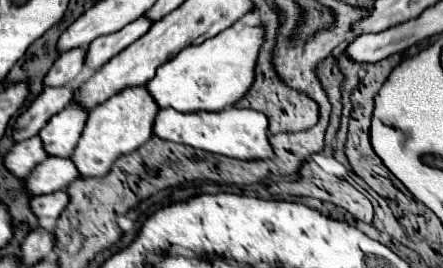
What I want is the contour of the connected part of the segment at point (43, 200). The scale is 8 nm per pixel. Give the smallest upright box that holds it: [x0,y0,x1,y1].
[28,191,68,217]

